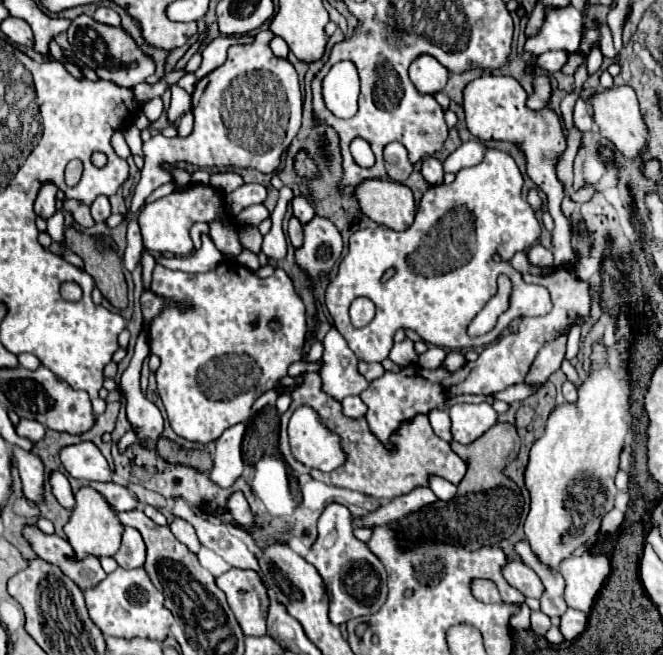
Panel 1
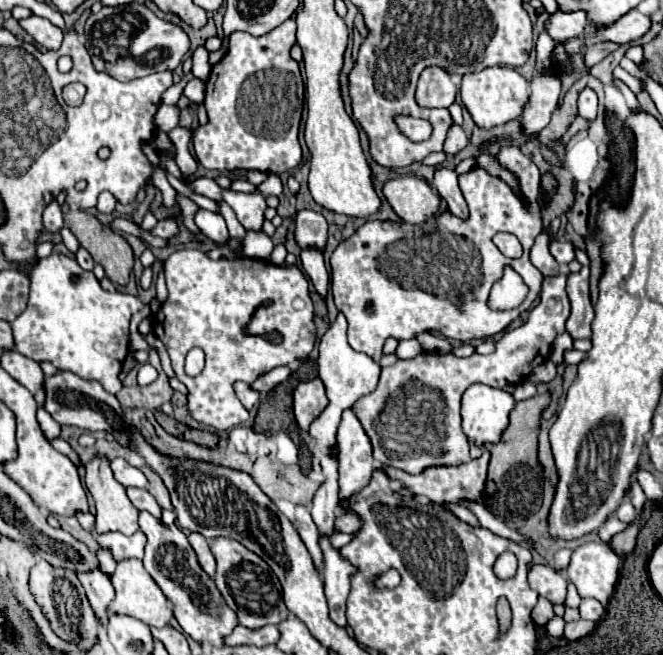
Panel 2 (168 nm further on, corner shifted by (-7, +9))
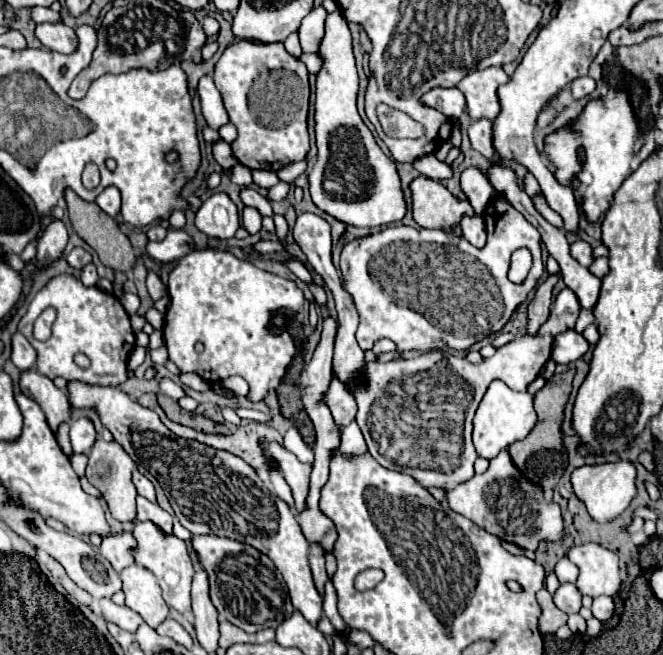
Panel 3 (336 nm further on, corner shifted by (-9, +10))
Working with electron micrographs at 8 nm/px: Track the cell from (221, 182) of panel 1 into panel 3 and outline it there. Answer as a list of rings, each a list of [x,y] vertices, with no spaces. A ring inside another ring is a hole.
[[[252,170],[252,176],[254,176],[254,184],[258,184],[262,188],[270,188],[280,182],[276,172],[268,172],[268,170]]]

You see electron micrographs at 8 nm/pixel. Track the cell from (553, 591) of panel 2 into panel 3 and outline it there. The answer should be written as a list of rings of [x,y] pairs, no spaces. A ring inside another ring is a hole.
[[[560,584],[560,588],[552,594],[554,604],[566,614],[580,610],[580,606],[582,606],[580,598],[582,598],[582,594],[578,592],[578,588],[574,584]]]

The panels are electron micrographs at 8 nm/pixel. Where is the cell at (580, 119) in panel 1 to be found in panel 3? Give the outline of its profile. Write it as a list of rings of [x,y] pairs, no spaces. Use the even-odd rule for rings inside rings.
[[[582,76],[582,78],[576,78],[572,84],[570,84],[570,90],[572,90],[572,96],[574,100],[582,100],[586,96],[590,96],[594,92],[596,84],[590,76]]]

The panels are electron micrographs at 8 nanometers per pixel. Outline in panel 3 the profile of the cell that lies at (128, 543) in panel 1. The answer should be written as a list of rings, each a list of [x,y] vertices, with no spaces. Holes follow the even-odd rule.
[[[114,532],[102,538],[102,546],[100,546],[100,554],[112,564],[112,568],[116,572],[120,572],[126,566],[134,564],[134,556],[132,550],[136,548],[136,538],[132,536],[132,532]]]

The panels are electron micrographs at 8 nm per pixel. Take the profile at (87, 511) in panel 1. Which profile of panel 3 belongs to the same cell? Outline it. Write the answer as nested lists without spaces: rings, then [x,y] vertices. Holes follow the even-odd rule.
[[[100,438],[100,440],[96,440],[96,444],[90,450],[86,478],[92,486],[96,486],[102,492],[102,498],[106,500],[112,518],[116,518],[118,522],[134,522],[136,520],[136,488],[130,480],[132,466],[134,466],[132,458],[116,442],[104,442]]]

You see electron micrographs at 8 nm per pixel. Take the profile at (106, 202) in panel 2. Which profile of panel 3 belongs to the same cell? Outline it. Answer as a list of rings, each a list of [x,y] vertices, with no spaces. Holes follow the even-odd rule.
[[[114,186],[106,188],[106,190],[96,198],[96,204],[98,204],[108,216],[114,218],[114,216],[120,212],[120,192],[118,192],[118,188],[114,188]]]

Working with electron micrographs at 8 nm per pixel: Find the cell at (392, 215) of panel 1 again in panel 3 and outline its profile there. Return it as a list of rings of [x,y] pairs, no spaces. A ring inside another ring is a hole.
[[[418,176],[410,182],[412,218],[422,228],[452,228],[462,214],[474,214],[468,200],[454,198],[440,182]]]

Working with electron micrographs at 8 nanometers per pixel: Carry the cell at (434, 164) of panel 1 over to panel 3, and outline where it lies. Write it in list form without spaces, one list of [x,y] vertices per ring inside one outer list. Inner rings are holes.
[[[462,216],[460,220],[460,228],[462,228],[462,236],[474,244],[474,246],[484,246],[486,242],[486,230],[484,230],[484,220],[482,216]]]

